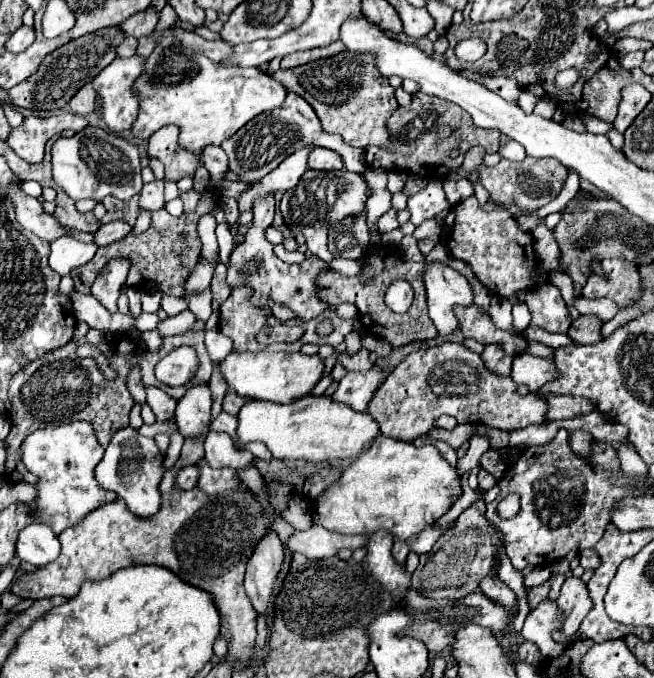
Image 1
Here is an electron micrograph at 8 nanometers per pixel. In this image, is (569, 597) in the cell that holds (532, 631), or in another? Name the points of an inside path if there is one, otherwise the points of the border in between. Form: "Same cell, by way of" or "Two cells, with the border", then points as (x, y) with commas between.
Two cells, with the border (557, 601), (558, 605), (560, 606), (560, 609), (565, 613), (565, 623), (563, 628), (561, 628), (560, 634)

